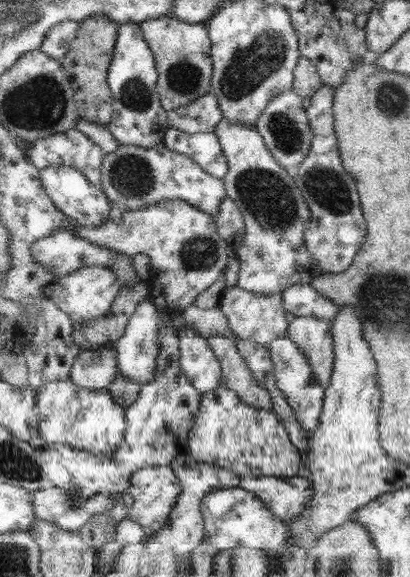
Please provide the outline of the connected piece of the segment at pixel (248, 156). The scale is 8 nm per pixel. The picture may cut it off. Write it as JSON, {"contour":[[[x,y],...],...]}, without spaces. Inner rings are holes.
{"contour":[[[226,117],[218,124],[215,134],[229,160],[229,171],[223,179],[227,196],[244,214],[246,234],[242,246],[236,251],[239,258],[238,285],[244,290],[261,295],[282,293],[294,284],[310,284],[323,270],[314,260],[305,243],[305,232],[313,218],[309,204],[296,184],[294,173],[281,165],[267,148],[262,134],[254,125],[232,123]]]}

